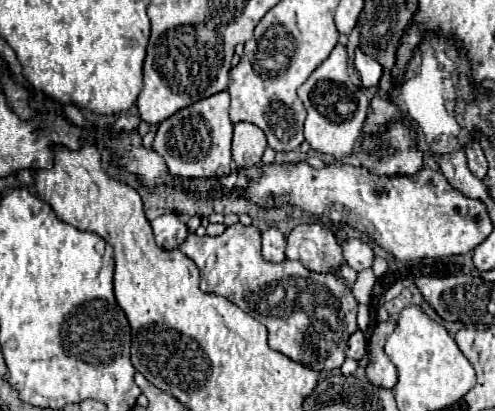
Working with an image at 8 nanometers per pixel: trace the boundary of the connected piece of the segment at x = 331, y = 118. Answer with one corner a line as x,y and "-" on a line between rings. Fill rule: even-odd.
336,45
330,57
316,67
316,71
298,87
298,97
304,103
308,117
304,123
304,137
314,151
332,155
342,161
352,153
354,143
362,137
362,127
368,117
368,97
350,81
348,55
344,45

